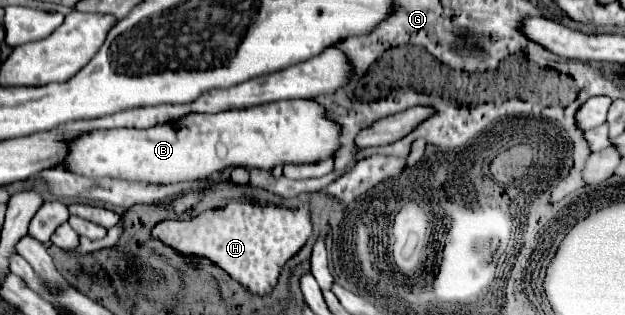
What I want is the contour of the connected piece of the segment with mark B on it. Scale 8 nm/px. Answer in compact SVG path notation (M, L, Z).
M283 100L271 102L269 106L255 106L251 110L229 110L225 114L189 114L177 122L169 122L163 126L153 126L151 130L97 130L87 138L79 138L75 150L65 160L69 170L75 170L89 178L111 176L111 178L127 178L155 184L169 184L181 180L197 180L205 178L221 168L235 166L253 166L253 168L275 168L279 164L311 164L325 160L335 154L339 148L341 126L323 118L323 110L315 106L313 100Z

